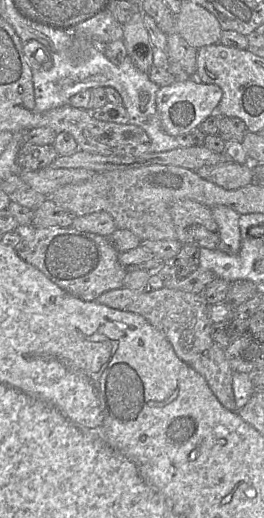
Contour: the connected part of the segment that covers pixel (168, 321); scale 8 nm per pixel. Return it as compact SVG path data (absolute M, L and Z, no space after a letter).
M165 286L155 291L122 287L101 294L96 302L144 317L167 337L177 356L205 378L219 402L229 411L237 412L232 384L234 371L225 356L225 348L220 347L212 338L210 305L200 294Z

